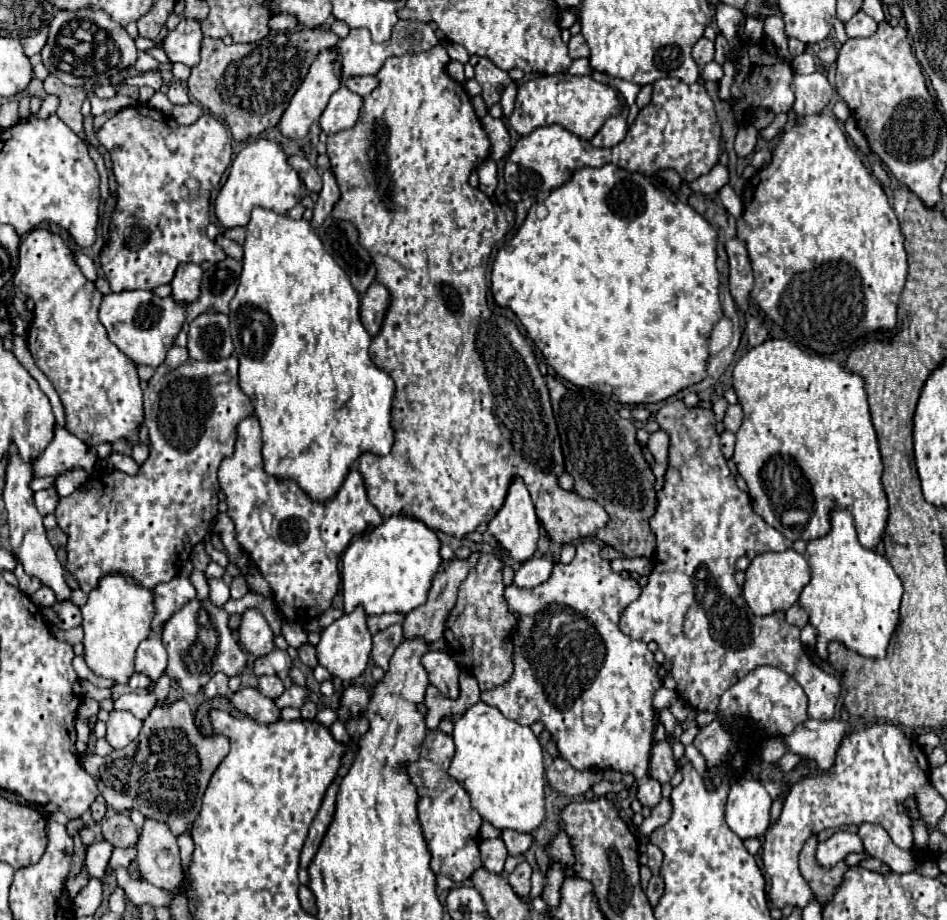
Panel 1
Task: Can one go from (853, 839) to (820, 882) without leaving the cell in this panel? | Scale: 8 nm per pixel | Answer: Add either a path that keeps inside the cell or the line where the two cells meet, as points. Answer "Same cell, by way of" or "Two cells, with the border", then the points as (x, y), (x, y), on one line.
Two cells, with the border (818, 841), (815, 856), (817, 862), (823, 868), (829, 870), (835, 867), (837, 864), (839, 864), (839, 862), (847, 861)

